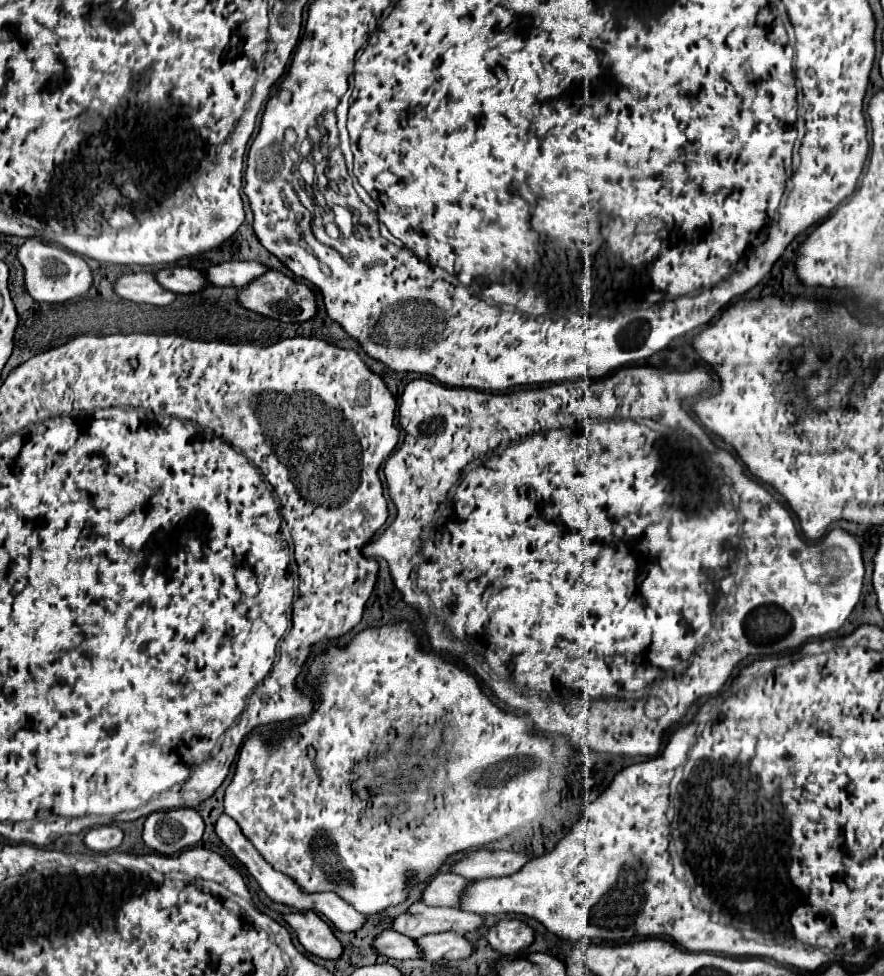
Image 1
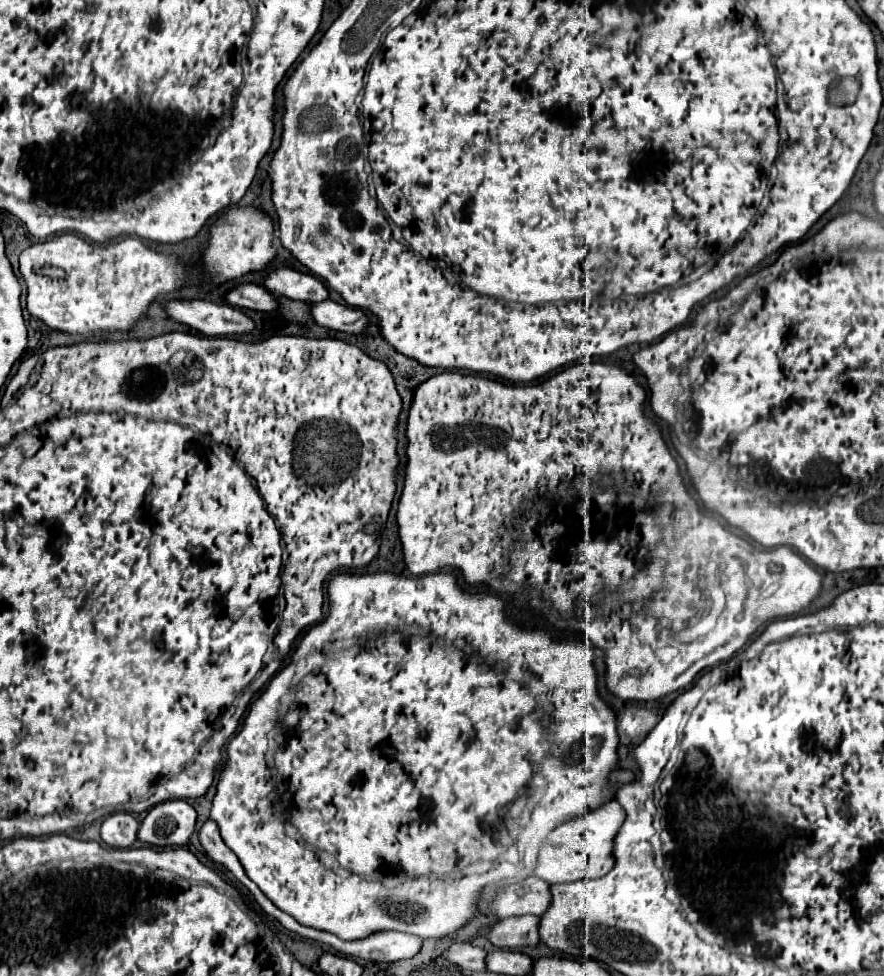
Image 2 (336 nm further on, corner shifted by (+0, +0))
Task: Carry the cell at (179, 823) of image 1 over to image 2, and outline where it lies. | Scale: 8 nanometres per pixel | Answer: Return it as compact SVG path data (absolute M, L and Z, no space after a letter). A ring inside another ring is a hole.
M169 800L155 806L139 828L139 840L151 846L185 846L195 830L197 812L185 800Z

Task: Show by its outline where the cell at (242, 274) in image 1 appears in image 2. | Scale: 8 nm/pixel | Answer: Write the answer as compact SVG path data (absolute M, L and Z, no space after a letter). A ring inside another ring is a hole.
M291 268L269 270L263 278L263 286L275 296L285 296L301 302L321 302L327 298L327 288L319 278Z

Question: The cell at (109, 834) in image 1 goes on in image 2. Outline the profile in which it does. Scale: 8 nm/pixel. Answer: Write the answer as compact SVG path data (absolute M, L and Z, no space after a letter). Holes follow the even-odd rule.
M111 814L101 826L101 840L111 848L129 848L137 840L139 824L131 814Z

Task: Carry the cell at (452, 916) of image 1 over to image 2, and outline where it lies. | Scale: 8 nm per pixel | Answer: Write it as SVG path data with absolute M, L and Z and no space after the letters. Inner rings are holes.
M539 916L501 918L489 928L487 940L497 948L535 946L539 942L537 922L539 922Z

